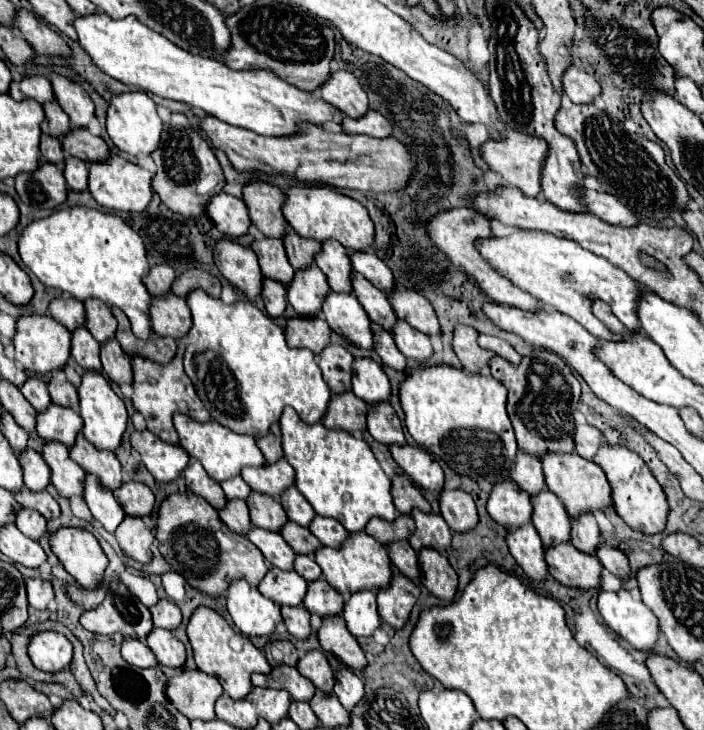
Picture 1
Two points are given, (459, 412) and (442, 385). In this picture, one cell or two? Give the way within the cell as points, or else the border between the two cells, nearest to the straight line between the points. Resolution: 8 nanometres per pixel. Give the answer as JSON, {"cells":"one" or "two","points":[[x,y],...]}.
{"cells":"one","points":[[453,407]]}

